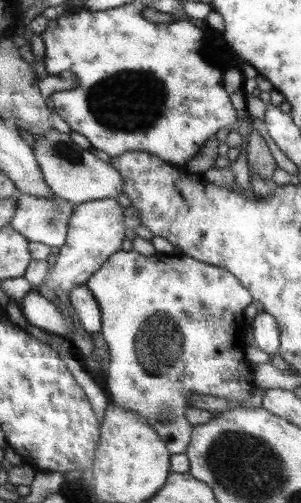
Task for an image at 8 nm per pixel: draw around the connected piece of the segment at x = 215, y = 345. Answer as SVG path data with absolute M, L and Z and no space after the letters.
M120 250L113 253L96 271L90 276L86 283L90 293L97 301L100 314L102 317L102 327L100 335L102 339L106 339L108 350L110 350L110 365L108 367L108 375L105 375L108 381L107 387L104 385L109 401L117 406L135 411L141 418L145 419L166 442L166 447L171 455L182 455L186 453L191 438L192 425L185 416L186 408L190 405L187 399L194 395L213 396L228 401L246 401L256 394L256 390L260 389L254 383L253 369L245 357L245 349L247 347L245 341L245 331L247 329L244 309L254 300L250 291L244 287L231 271L223 267L216 267L209 263L204 263L186 255L168 255L155 253L151 256L144 256L136 252L136 250Z

